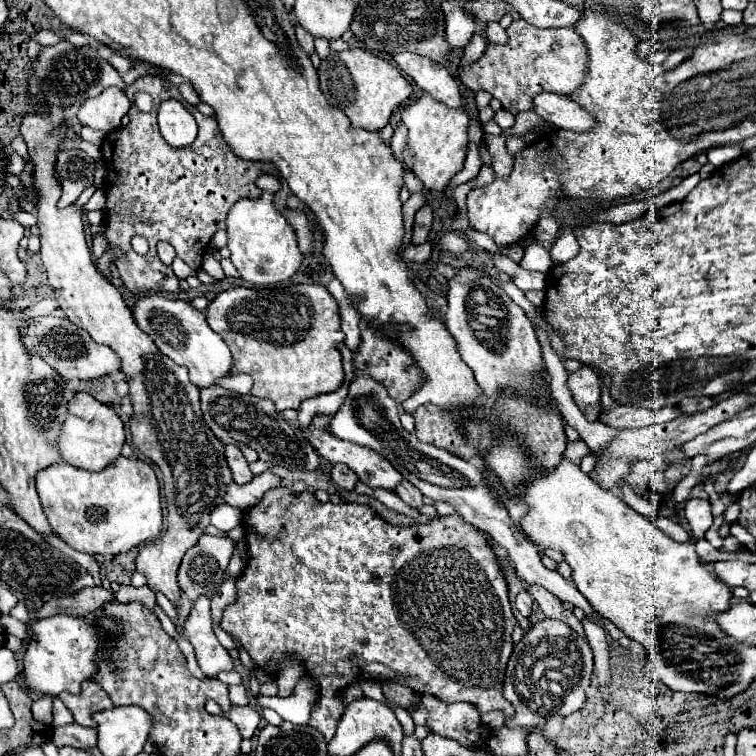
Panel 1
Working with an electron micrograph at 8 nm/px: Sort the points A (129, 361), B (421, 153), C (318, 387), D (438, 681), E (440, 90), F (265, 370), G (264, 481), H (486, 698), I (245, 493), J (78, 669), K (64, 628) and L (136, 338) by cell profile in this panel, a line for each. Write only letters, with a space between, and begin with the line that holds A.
A L
B
C F
D H
E
G I
J K

